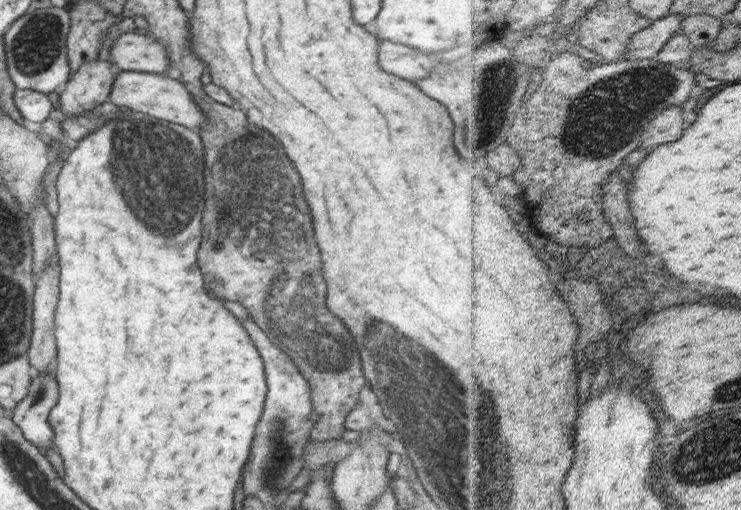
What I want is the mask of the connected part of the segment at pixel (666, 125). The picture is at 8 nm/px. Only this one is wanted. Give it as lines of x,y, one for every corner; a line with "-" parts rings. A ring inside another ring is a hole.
671,106
661,115
658,115
652,123
646,127
643,135
643,143
639,150
629,154
625,162
632,164
634,168
639,166
660,146
666,142
676,142
686,132
686,120
684,120
684,108
682,106
-
640,152
640,156
638,156

